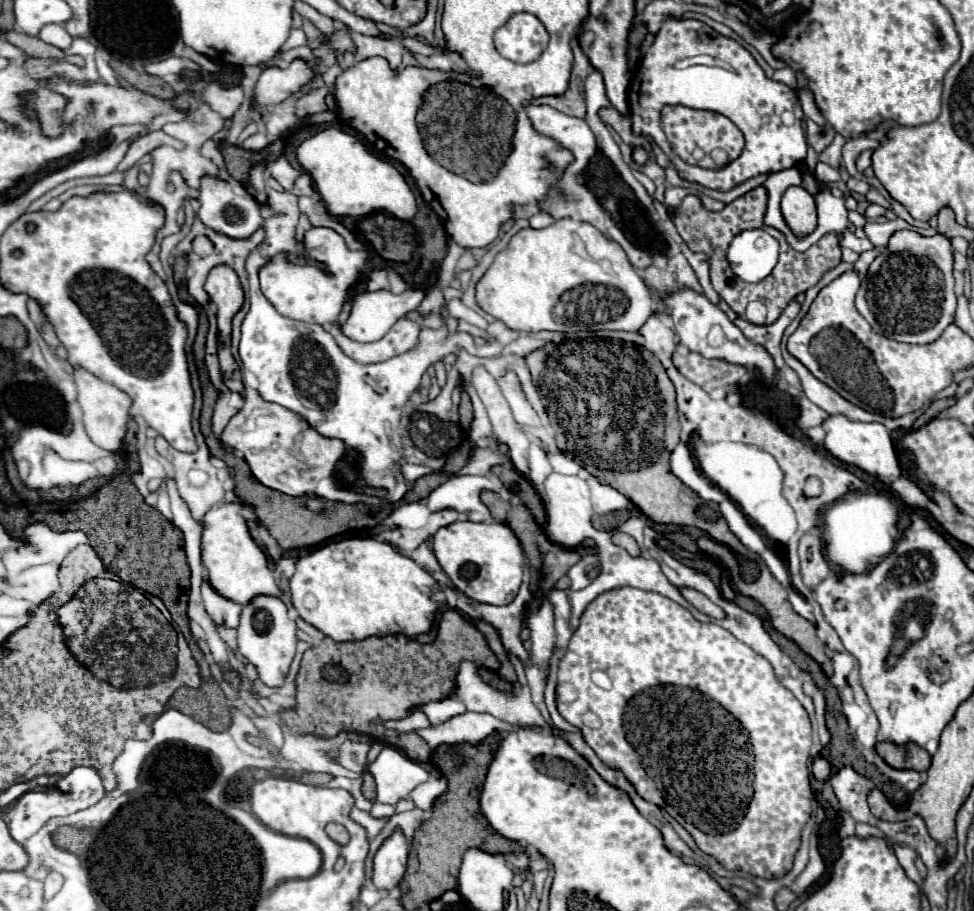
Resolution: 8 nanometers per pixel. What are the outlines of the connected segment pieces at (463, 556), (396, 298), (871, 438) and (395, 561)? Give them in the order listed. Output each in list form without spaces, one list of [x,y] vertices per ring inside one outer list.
[[[454,521],[434,535],[434,553],[440,567],[452,583],[470,599],[492,605],[508,605],[514,601],[524,575],[524,549],[506,523],[474,523]]]
[[[406,289],[404,293],[400,295],[394,295],[390,291],[374,291],[374,293],[360,293],[352,299],[352,313],[348,317],[348,321],[342,325],[342,331],[344,335],[348,335],[350,339],[354,341],[378,341],[380,337],[384,337],[388,333],[388,329],[402,317],[402,315],[408,315],[410,311],[414,311],[420,301],[424,299],[424,291],[422,289]]]
[[[830,415],[822,423],[822,427],[826,429],[826,439],[824,439],[826,449],[840,461],[848,465],[856,465],[870,475],[882,475],[894,479],[902,475],[902,467],[896,457],[892,437],[882,423],[856,423],[856,421],[848,421],[844,415]]]
[[[374,537],[334,541],[298,559],[290,591],[298,615],[334,641],[398,633],[416,639],[432,629],[440,609],[440,603],[432,601],[432,595],[440,591],[438,581],[416,561]]]

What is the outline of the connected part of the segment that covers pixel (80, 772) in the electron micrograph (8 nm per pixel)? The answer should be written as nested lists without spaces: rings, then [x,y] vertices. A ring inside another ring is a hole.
[[[74,767],[68,775],[62,775],[56,785],[48,787],[46,791],[30,791],[24,793],[18,801],[12,803],[8,815],[8,827],[10,827],[10,835],[22,843],[24,839],[28,839],[30,835],[34,835],[40,827],[44,827],[52,817],[60,817],[60,815],[70,815],[76,813],[80,809],[88,809],[92,805],[96,805],[102,797],[106,795],[102,779],[98,775],[96,769],[92,767]]]

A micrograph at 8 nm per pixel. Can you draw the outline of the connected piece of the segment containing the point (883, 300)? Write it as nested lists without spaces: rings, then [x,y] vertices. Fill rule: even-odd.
[[[902,229],[892,233],[882,253],[884,263],[868,267],[868,277],[864,277],[856,295],[856,309],[884,337],[900,343],[930,345],[930,341],[936,341],[954,323],[956,313],[954,249],[950,237],[944,233],[922,237],[920,233]]]

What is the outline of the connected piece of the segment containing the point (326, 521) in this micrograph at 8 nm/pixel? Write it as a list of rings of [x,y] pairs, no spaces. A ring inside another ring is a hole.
[[[196,337],[196,341],[194,341],[194,359],[196,359],[196,365],[200,369],[200,381],[202,381],[202,393],[204,393],[204,407],[202,407],[202,415],[200,415],[202,433],[206,437],[208,447],[210,447],[210,453],[214,457],[224,459],[230,467],[236,469],[236,475],[234,475],[236,495],[256,511],[256,515],[266,525],[270,535],[278,541],[278,545],[282,549],[312,547],[312,545],[320,545],[322,541],[326,541],[334,535],[340,535],[348,529],[358,529],[358,525],[362,527],[362,505],[342,505],[342,503],[338,503],[338,507],[336,505],[326,507],[322,513],[316,515],[306,507],[306,497],[302,497],[302,499],[300,497],[286,497],[284,493],[278,493],[274,489],[266,489],[266,485],[258,485],[258,481],[254,481],[254,477],[250,477],[250,469],[246,469],[246,461],[242,461],[242,457],[222,449],[222,443],[212,433],[212,411],[214,411],[214,405],[216,405],[216,399],[218,399],[218,391],[210,385],[210,379],[208,379],[208,371],[206,371],[206,365],[204,365],[204,345],[206,345],[206,337]]]

